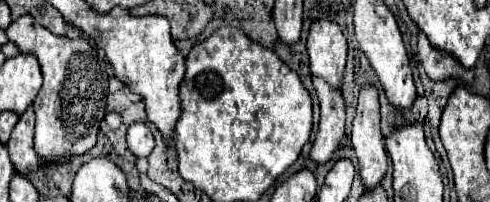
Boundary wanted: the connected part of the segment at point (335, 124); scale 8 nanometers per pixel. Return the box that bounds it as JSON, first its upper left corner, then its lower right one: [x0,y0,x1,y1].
[311,78,345,166]

